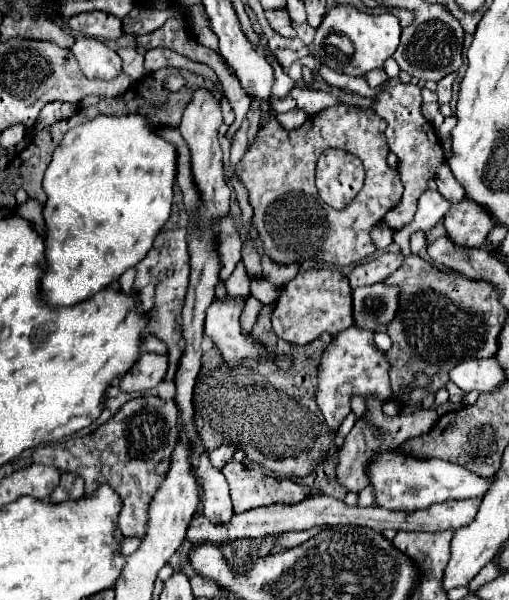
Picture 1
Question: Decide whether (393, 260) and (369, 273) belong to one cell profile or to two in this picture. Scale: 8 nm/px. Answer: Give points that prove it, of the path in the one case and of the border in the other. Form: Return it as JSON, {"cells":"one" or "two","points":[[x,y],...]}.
{"cells":"one","points":[[383,262],[374,274]]}

